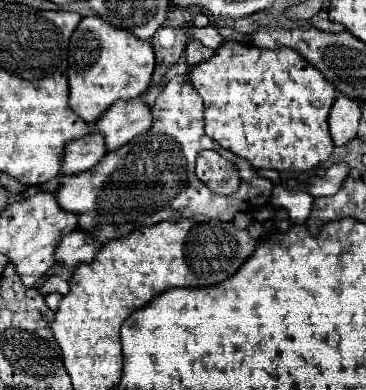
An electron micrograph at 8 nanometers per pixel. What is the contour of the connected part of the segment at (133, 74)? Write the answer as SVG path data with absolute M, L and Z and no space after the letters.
M83 17L69 45L69 107L87 123L95 123L111 103L139 97L151 81L153 67L155 57L149 41L137 39L99 17Z

